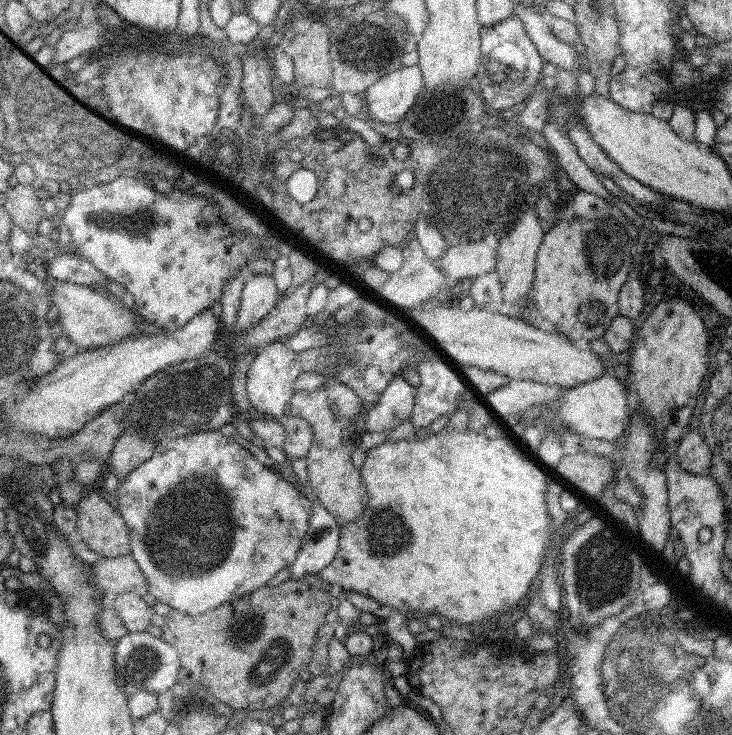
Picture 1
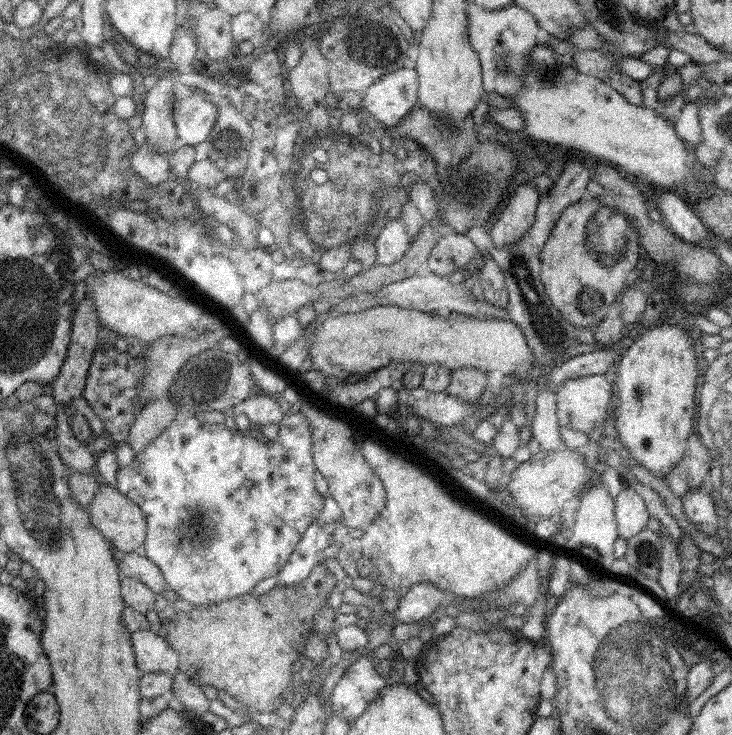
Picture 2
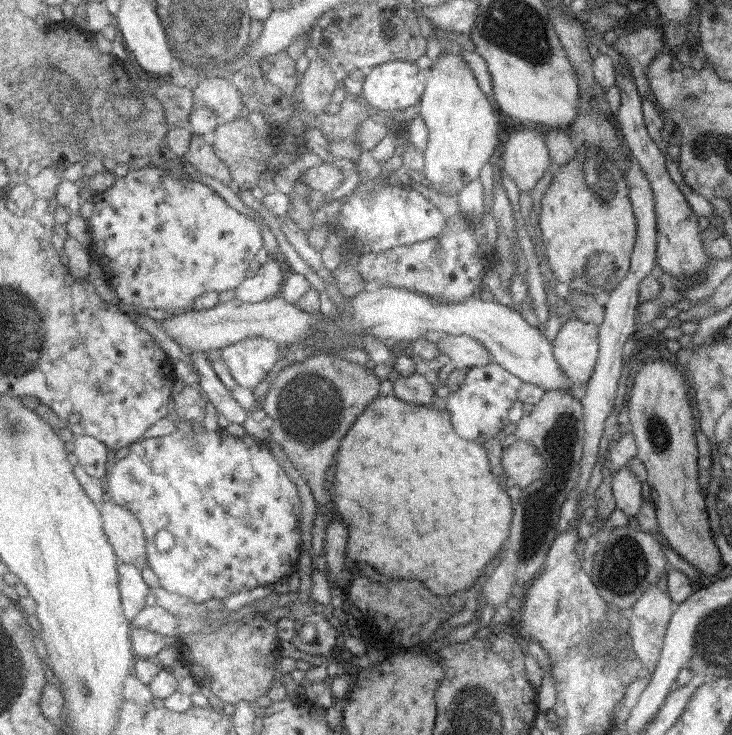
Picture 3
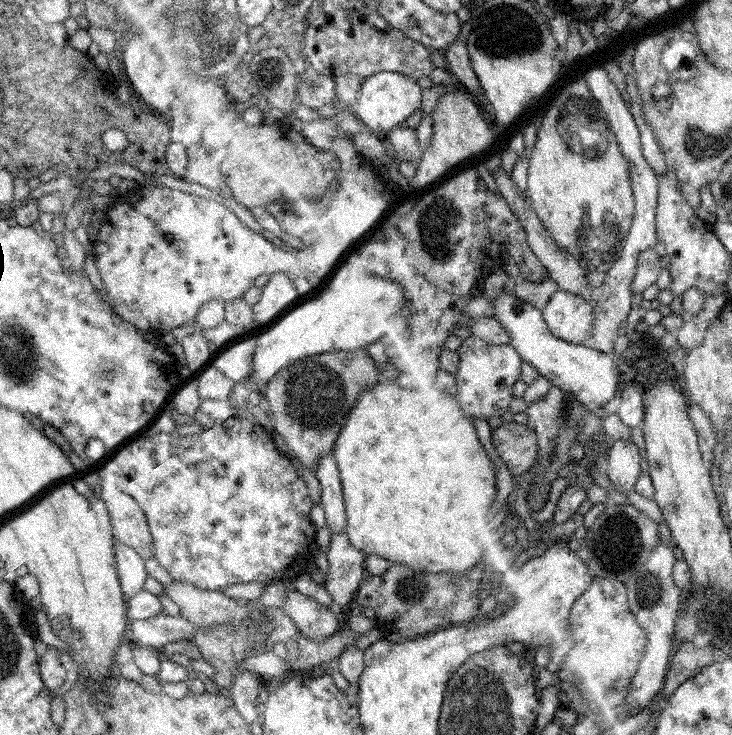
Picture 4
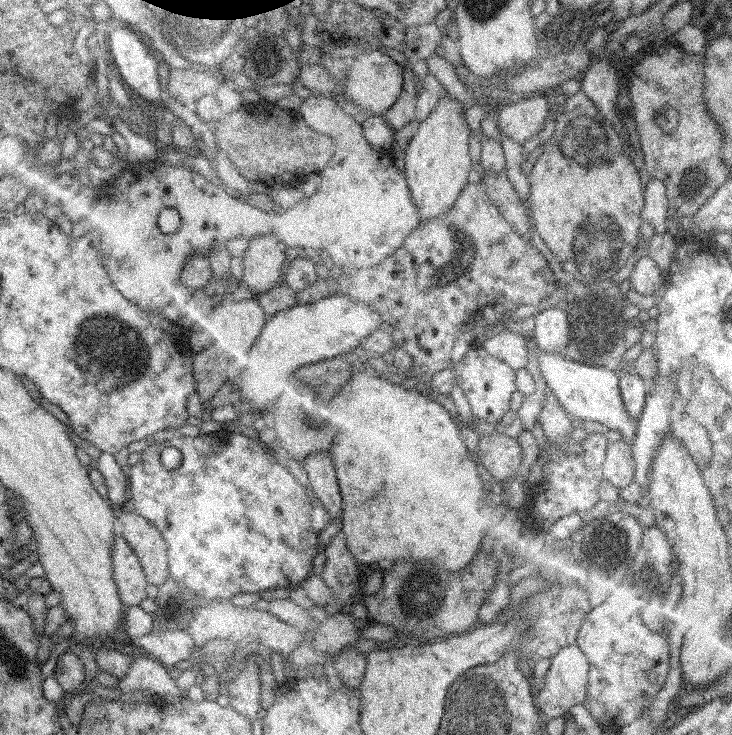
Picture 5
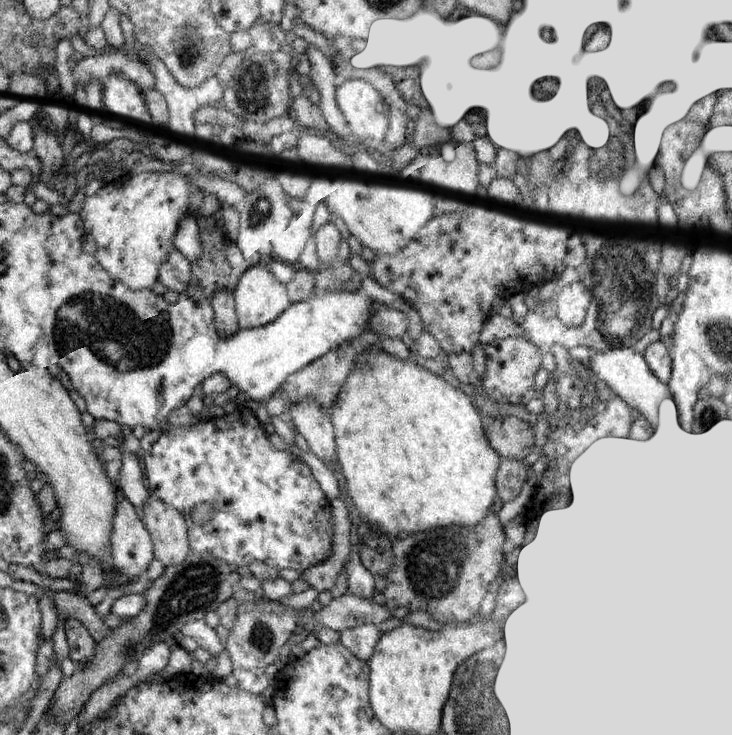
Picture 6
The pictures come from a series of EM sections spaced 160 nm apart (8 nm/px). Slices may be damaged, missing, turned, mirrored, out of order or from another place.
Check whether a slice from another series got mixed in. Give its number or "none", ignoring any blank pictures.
none

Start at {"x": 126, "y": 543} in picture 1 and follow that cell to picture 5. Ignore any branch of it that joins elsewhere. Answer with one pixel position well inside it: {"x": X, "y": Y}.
{"x": 147, "y": 541}

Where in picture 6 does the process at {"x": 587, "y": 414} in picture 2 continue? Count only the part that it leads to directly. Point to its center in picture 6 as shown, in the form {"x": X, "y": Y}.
{"x": 574, "y": 301}

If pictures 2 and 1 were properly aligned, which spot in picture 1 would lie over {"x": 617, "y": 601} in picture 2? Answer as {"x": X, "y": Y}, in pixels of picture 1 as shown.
{"x": 627, "y": 592}

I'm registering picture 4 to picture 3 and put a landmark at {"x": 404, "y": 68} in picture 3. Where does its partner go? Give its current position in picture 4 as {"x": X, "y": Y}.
{"x": 403, "y": 81}

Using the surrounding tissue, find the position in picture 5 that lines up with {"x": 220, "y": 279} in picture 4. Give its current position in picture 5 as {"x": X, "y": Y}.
{"x": 207, "y": 250}

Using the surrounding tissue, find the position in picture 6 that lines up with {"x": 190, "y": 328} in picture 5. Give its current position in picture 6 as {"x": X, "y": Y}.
{"x": 198, "y": 302}

